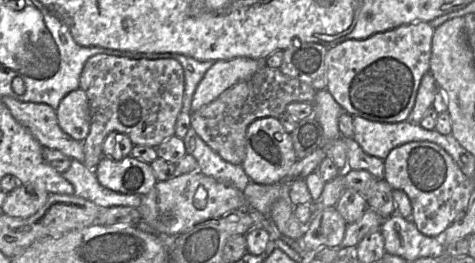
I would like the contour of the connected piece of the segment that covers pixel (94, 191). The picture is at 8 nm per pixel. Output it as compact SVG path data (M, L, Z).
M71 159L68 170L62 173L74 187L75 195L92 201L100 207L128 206L138 208L142 195L122 194L102 186L95 170L87 168L76 159Z

